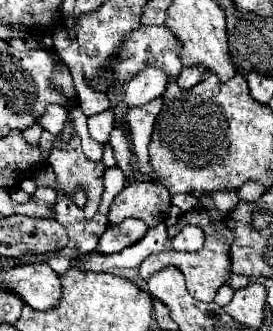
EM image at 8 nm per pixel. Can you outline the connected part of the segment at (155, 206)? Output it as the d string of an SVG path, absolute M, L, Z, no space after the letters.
M132 182L112 202L108 222L120 224L126 218L140 218L148 226L156 226L168 218L170 192L162 184Z

